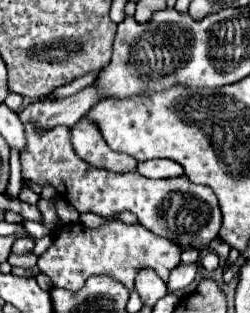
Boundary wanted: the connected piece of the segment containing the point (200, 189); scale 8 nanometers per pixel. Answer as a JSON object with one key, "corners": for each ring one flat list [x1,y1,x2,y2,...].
{"corners":[[56,126,50,132,34,134,26,130,26,148,20,154,22,178,38,184,52,184,62,198,66,198,78,212,94,212,98,216,112,216,124,210,138,216,138,222,150,232,180,244,182,250,206,250,220,230,220,208,214,190,190,182,186,176,152,180,140,172,106,172,104,168,90,168,70,144,70,128]]}

